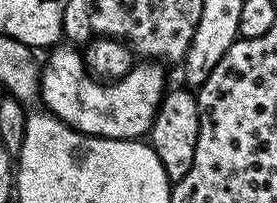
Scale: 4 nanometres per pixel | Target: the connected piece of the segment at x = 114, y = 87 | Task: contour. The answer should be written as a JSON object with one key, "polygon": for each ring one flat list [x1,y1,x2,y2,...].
{"polygon":[[56,46,48,55,51,56,47,63,45,59,39,76,39,99,62,123,82,135,96,135,102,139,142,140,150,132,169,87,163,76,164,68,158,62,139,61,125,77,100,81,87,70,82,54,74,46]]}

